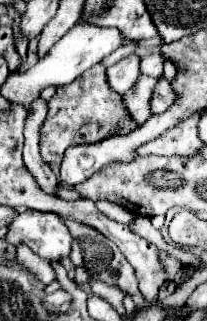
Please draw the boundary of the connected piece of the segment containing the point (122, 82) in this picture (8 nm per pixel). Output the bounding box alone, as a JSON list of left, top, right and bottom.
[106,55,140,95]

